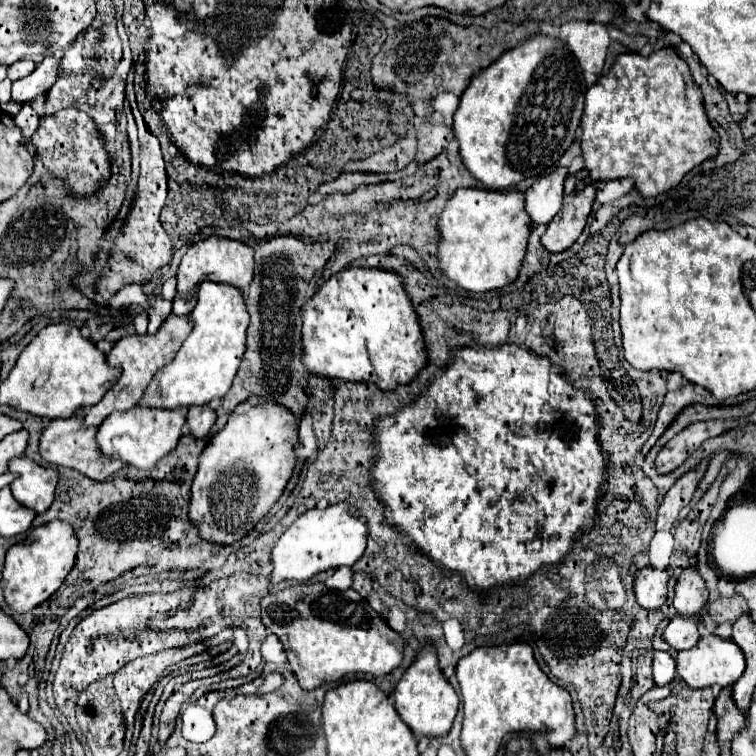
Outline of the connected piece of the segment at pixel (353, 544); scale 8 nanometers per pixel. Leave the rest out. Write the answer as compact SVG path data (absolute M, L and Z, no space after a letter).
M349 502L331 504L325 510L311 508L303 512L289 530L279 538L273 548L273 584L281 580L307 582L311 576L339 566L353 566L365 552L367 546L367 520Z

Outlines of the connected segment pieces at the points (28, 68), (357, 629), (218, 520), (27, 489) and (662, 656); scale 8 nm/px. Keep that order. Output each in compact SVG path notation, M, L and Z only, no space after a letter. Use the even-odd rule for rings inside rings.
M21 60L21 62L15 62L15 64L9 66L7 78L9 78L9 80L19 80L19 78L29 76L33 70L35 70L35 64L33 64L31 60Z
M315 582L295 584L279 592L271 592L261 600L261 622L269 632L273 632L281 640L287 652L287 662L303 690L315 690L321 684L339 682L349 672L385 676L403 660L403 638L397 632L393 632L387 626L387 622L369 606L369 602L361 598L355 590L339 592L325 588L323 582Z
M251 396L239 404L235 412L231 412L225 428L205 446L191 488L189 516L205 540L215 540L219 544L233 544L241 540L281 498L295 468L295 444L299 442L297 426L299 422L291 410L281 408L281 404L269 402L261 396Z
M19 456L11 460L9 472L15 474L11 490L21 504L33 508L37 514L45 512L51 506L59 478L55 470L43 468L27 456Z
M655 650L653 656L653 676L657 686L665 686L675 678L675 658L669 652Z

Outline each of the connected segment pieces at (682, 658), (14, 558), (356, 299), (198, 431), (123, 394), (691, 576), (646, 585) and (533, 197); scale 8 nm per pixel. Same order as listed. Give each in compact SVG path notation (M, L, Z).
M715 634L701 636L693 648L677 654L677 672L691 688L707 688L713 684L719 684L721 688L733 686L744 670L745 657L739 646L731 638L721 638Z
M63 520L47 522L39 528L31 528L25 540L13 544L7 550L5 570L3 570L3 590L7 604L17 612L29 612L47 600L65 580L75 564L77 556L77 536L73 526Z
M343 268L331 276L303 308L303 364L309 372L349 382L373 382L381 390L395 390L417 378L429 362L421 320L397 272L373 268Z
M191 406L187 412L187 428L195 438L205 438L215 424L215 410L205 406Z
M169 314L167 320L165 320L165 324L161 324L161 328L155 334L145 334L145 336L129 334L129 336L123 336L111 348L111 352L107 354L107 362L113 364L113 366L121 366L123 368L123 374L121 374L119 382L95 406L89 406L87 408L85 426L101 426L101 422L111 412L123 412L125 408L133 408L141 400L141 396L143 396L145 388L149 386L153 374L159 368L163 368L171 358L175 358L175 352L179 352L183 340L189 336L191 330L193 330L191 316L175 316L175 314Z
M689 566L685 568L679 578L677 578L677 586L675 586L675 598L673 604L679 610L681 616L697 616L703 606L707 604L707 588L705 588L705 580L701 578L699 570Z
M647 566L643 570L637 570L633 580L633 590L637 596L637 602L643 608L661 608L667 600L667 570L657 570L653 566Z
M559 166L545 178L533 182L533 186L525 192L525 210L533 224L547 224L561 210L565 178L567 168Z

